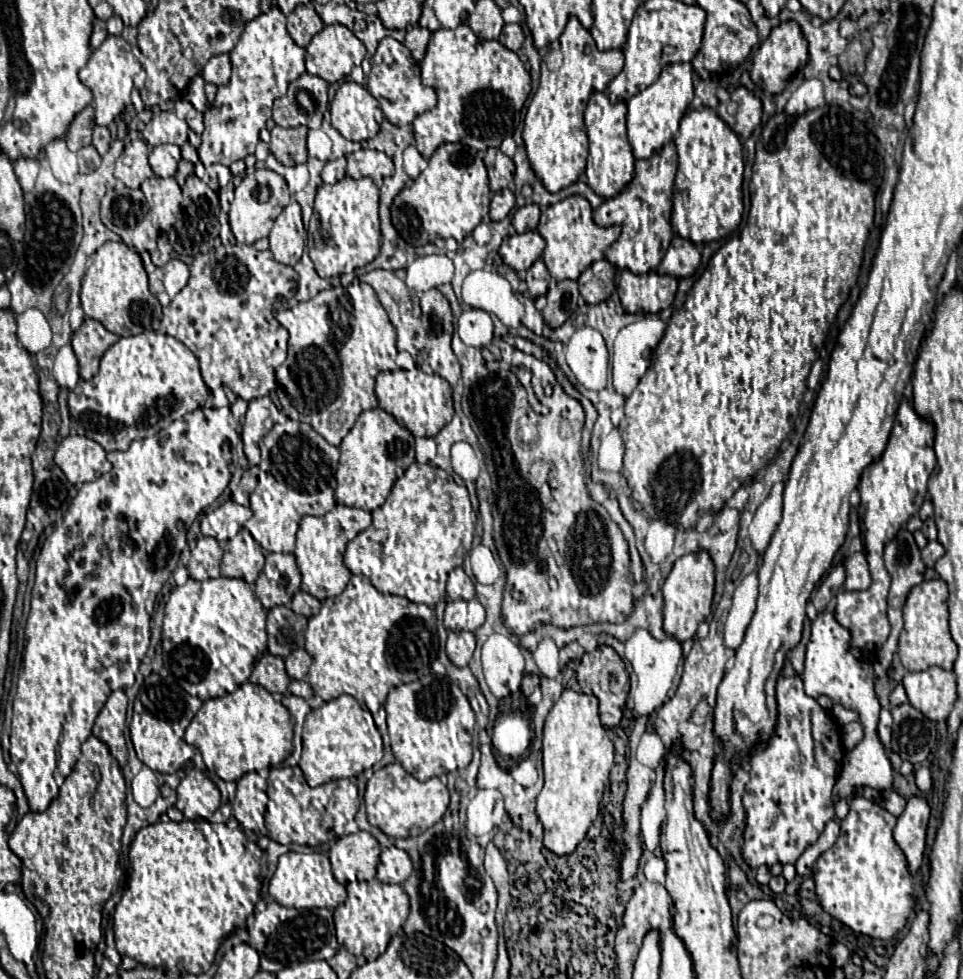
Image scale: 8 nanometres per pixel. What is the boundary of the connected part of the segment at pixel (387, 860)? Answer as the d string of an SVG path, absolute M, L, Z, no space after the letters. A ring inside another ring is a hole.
M395 846L381 850L381 862L377 866L377 878L385 884L403 884L411 876L411 858L405 850Z

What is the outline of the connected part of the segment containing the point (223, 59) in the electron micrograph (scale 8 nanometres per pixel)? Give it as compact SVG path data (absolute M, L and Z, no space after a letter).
M229 54L213 56L203 66L203 78L205 78L205 82L211 82L215 86L227 84L229 78L231 78L231 60L229 60Z

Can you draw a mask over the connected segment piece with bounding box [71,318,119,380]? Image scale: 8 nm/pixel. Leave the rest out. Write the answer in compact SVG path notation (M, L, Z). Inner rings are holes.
M85 318L85 322L73 334L73 340L71 340L75 356L79 360L83 380L91 380L97 374L101 356L117 340L119 340L119 336L109 332L107 328L103 328L101 322L97 322L93 318Z

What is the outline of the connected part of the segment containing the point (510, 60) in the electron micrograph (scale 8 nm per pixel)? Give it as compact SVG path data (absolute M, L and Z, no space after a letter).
M461 24L453 30L439 28L437 32L433 32L427 46L427 54L421 62L421 82L425 86L435 88L437 92L437 106L413 120L413 136L417 142L417 150L425 158L429 158L437 150L437 146L445 142L461 142L475 150L487 150L491 146L499 148L503 138L511 136L517 128L521 108L525 106L525 100L531 92L531 76L525 70L521 58L497 40L477 38L467 24Z

